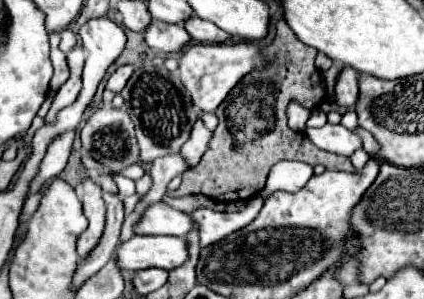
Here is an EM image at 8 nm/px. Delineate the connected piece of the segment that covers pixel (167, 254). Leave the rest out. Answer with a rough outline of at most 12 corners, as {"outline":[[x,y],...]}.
{"outline":[[135,235],[117,245],[127,271],[187,261],[183,237]]}

